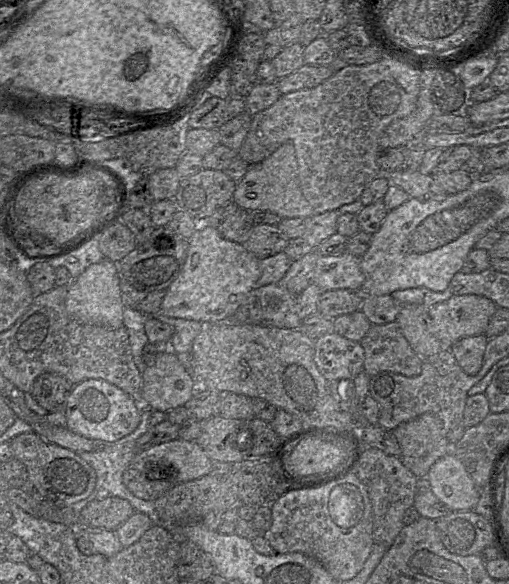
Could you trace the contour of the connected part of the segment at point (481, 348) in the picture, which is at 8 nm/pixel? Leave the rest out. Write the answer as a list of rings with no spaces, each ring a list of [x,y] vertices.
[[[480,334],[459,339],[451,346],[452,354],[465,373],[476,375],[480,371],[488,339]]]

